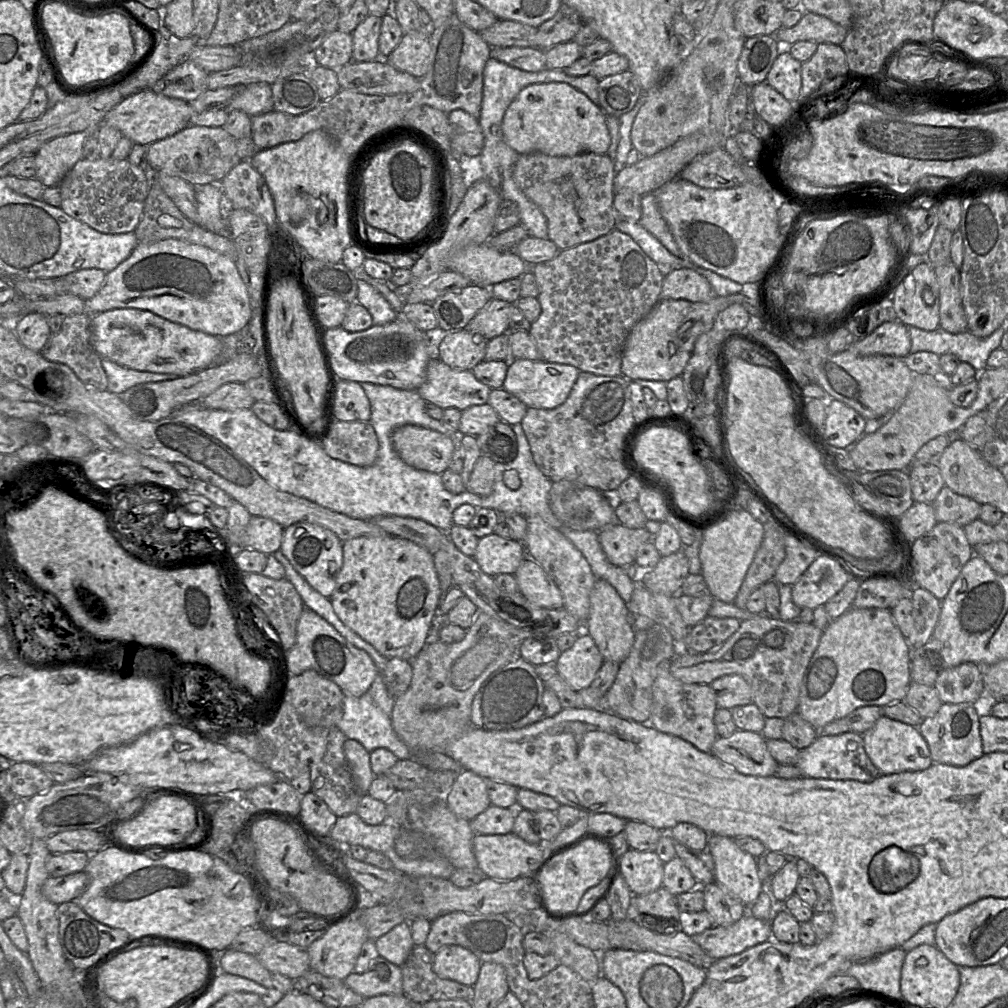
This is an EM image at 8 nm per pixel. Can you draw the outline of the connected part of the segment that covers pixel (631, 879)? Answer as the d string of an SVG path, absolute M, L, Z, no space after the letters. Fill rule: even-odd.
M630 848L622 856L616 857L618 870L633 896L647 895L663 886L664 863L655 851L638 851Z

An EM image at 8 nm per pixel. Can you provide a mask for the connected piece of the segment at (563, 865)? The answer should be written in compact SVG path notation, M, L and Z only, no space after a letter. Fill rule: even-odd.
M586 840L577 847L555 857L538 874L535 886L542 904L554 915L574 912L584 893L605 879L610 866L608 850L595 840Z

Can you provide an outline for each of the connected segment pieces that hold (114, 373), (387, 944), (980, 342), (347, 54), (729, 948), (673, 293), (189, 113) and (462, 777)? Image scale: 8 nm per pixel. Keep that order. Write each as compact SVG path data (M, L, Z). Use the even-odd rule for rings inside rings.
M106 358L101 359L101 364L108 379L107 391L117 395L138 384L174 380L178 377L175 374L152 373L131 369Z
M404 921L396 925L374 940L374 943L380 957L396 966L403 966L415 946L411 936L410 922Z
M907 326L911 338L911 353L928 351L939 356L951 353L961 362L967 362L978 372L985 370L990 353L1001 348L1000 343L1006 326L995 330L988 337L980 338L969 331L949 333L938 327L927 331L915 326Z
M335 30L328 34L314 50L312 62L315 65L338 70L352 61L352 35Z
M748 911L729 926L713 926L691 938L714 960L737 955L768 941L772 937L771 921L753 917Z
M675 269L663 279L661 299L705 302L716 296L708 280L692 269Z
M144 89L124 98L106 114L103 123L120 130L134 144L148 146L188 127L194 114L190 103Z
M462 770L457 774L446 804L458 817L471 821L491 805L485 779Z

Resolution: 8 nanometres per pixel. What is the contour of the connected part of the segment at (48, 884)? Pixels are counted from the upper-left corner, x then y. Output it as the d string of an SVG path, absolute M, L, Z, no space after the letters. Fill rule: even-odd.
M85 871L66 876L49 876L42 886L42 894L50 902L59 905L73 901L87 889L89 876Z

